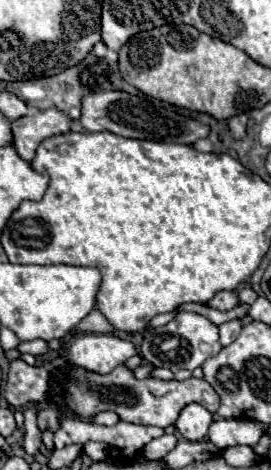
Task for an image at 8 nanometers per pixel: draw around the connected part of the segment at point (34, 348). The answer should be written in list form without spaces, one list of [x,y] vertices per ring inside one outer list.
[[[30,340],[30,342],[20,342],[16,346],[18,352],[28,352],[28,354],[34,354],[34,356],[40,356],[40,346],[46,346],[44,340]]]

